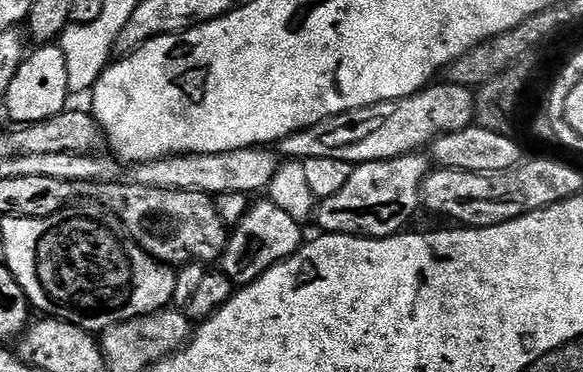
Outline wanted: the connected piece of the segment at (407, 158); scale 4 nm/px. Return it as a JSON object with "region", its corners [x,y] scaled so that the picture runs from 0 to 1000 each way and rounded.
{"region":[[[715,409],[691,414],[676,430],[616,438],[605,454],[600,484],[593,484],[593,495],[587,495],[587,505],[580,505],[573,527],[551,532],[540,546],[542,597],[551,608],[547,616],[557,629],[609,629],[628,640],[669,640],[674,629],[688,626],[698,610],[693,605],[712,581],[714,562],[719,567],[724,554],[727,481],[738,465],[736,427],[727,427],[727,419],[726,411]]]}

